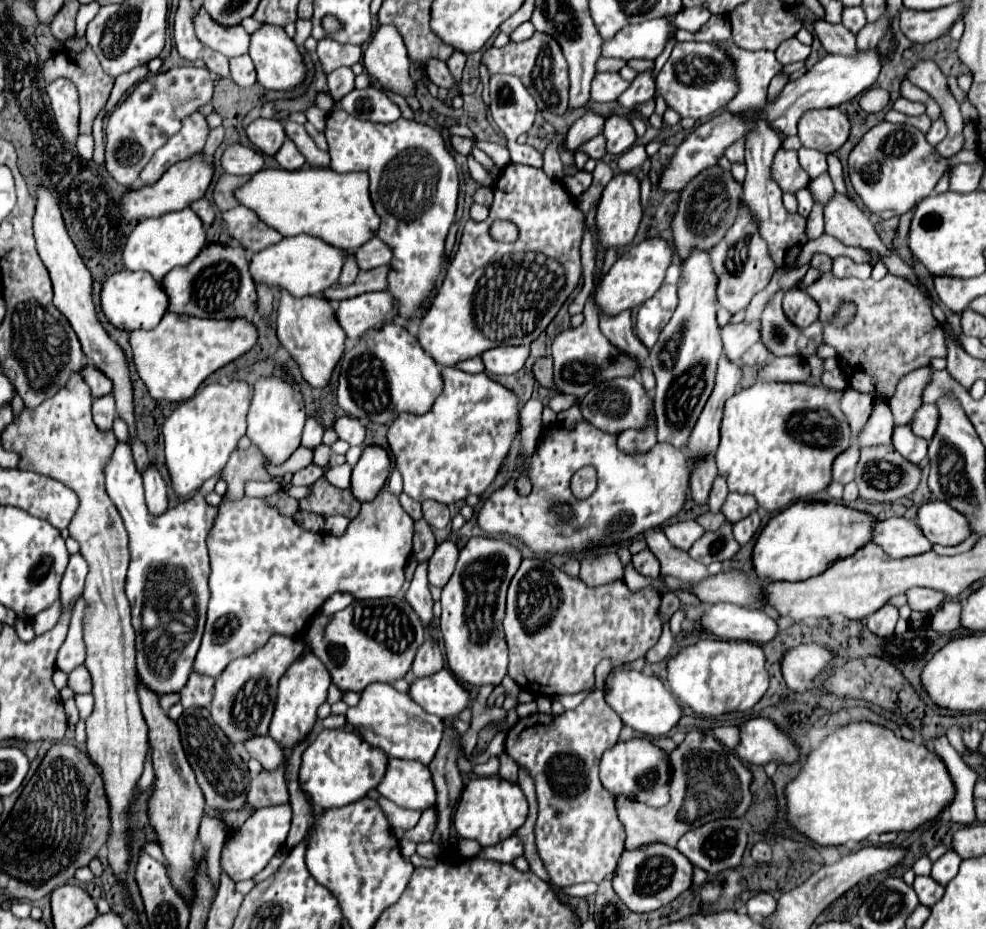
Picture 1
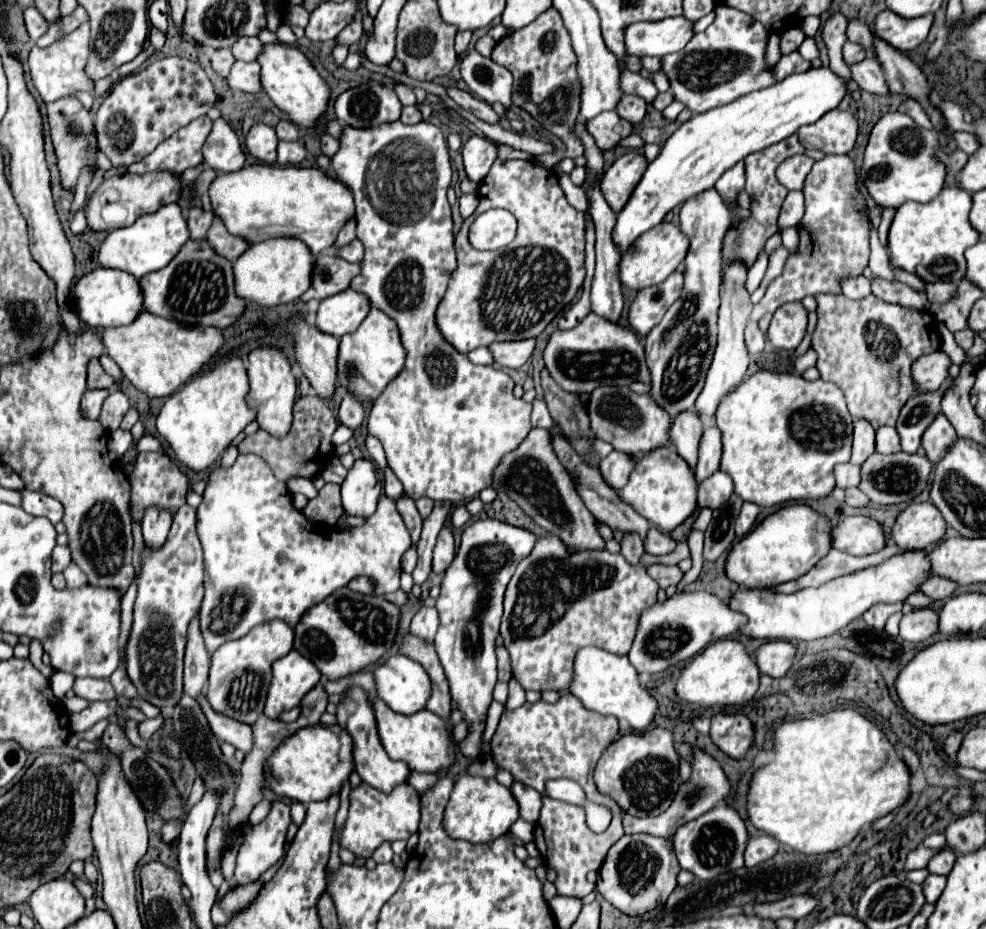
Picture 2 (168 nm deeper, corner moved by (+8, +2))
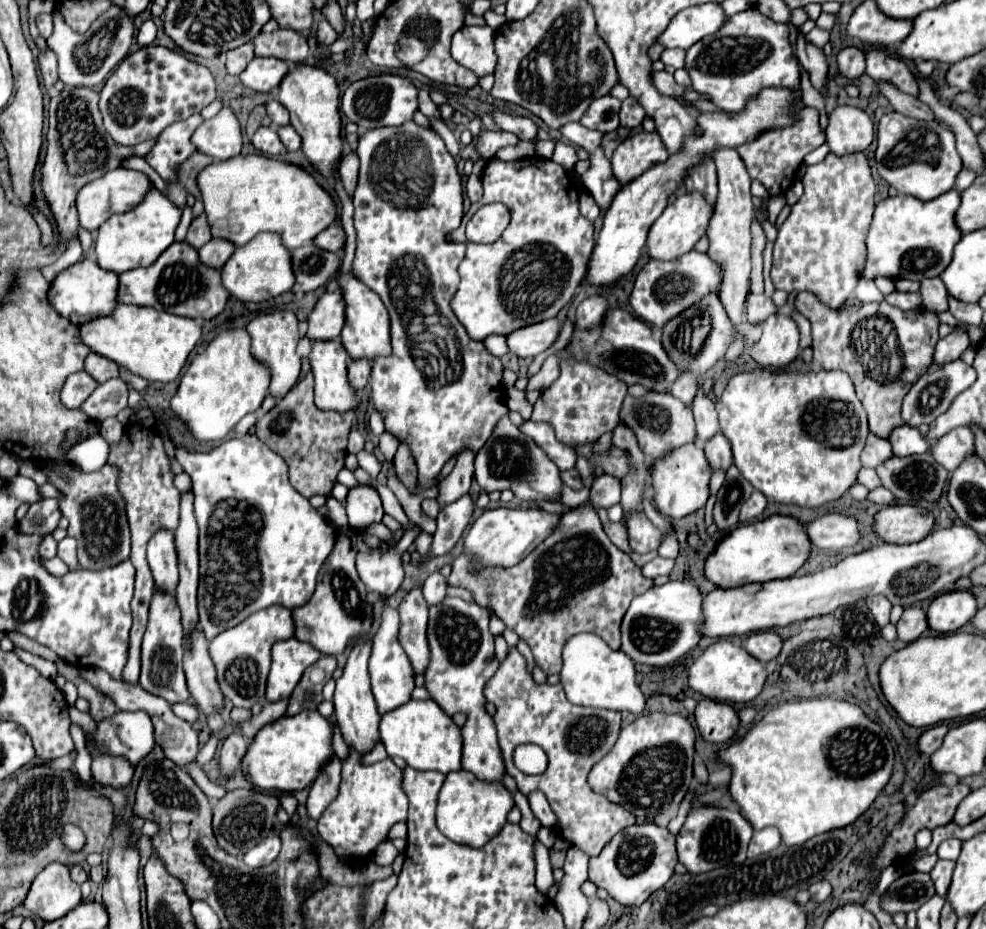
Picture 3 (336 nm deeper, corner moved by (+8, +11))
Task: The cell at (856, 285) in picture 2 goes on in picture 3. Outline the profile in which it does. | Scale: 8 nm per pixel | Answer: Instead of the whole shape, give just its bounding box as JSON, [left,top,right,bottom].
[855,278,883,302]

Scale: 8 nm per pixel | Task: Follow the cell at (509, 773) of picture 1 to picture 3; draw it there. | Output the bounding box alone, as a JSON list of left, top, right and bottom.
[527,790,555,828]

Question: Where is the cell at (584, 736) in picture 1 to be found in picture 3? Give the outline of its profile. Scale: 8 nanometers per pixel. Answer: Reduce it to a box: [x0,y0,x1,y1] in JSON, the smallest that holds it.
[485,648,635,858]

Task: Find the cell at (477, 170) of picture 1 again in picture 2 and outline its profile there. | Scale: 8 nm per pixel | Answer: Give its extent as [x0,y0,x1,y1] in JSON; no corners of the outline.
[461,135,499,183]

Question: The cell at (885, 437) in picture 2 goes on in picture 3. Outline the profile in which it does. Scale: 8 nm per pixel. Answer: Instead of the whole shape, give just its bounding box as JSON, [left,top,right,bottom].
[889,426,929,456]

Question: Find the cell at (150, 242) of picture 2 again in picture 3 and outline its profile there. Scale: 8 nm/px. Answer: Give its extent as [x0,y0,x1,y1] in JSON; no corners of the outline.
[95,190,181,274]

